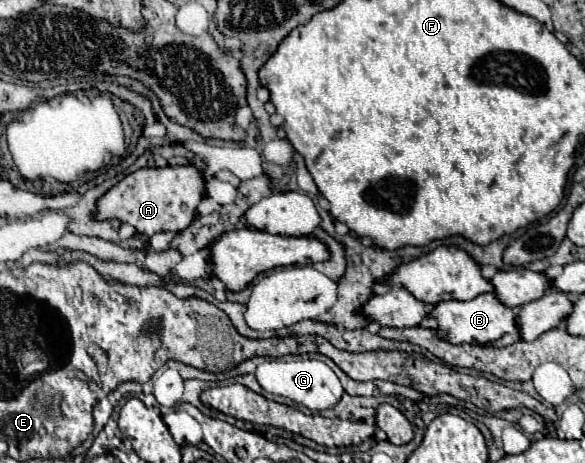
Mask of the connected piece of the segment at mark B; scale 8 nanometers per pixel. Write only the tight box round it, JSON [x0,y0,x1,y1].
[429,294,519,346]

